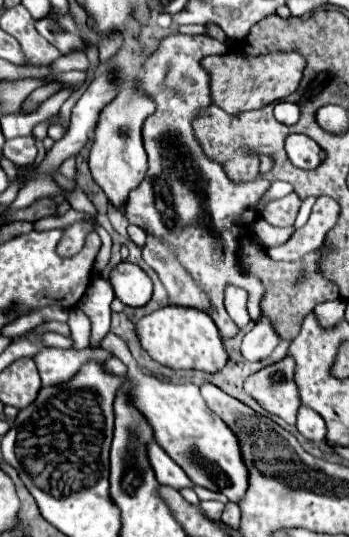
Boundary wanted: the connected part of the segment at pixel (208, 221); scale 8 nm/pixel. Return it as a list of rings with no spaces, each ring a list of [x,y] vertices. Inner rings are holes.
[[[172,33],[172,35],[164,37],[164,39],[160,41],[158,49],[144,61],[144,75],[136,81],[136,87],[138,87],[138,89],[144,89],[144,91],[146,91],[148,95],[152,95],[154,101],[158,103],[156,113],[146,119],[144,131],[142,131],[142,135],[144,135],[144,149],[146,149],[150,169],[148,169],[148,175],[146,175],[146,179],[142,181],[142,185],[130,193],[128,203],[126,203],[126,207],[124,207],[124,215],[128,217],[128,221],[134,223],[134,225],[138,225],[138,227],[142,227],[142,229],[146,231],[146,235],[148,235],[148,243],[146,243],[146,247],[142,249],[142,257],[144,257],[144,261],[158,273],[160,281],[162,281],[164,285],[168,285],[170,303],[172,303],[172,305],[182,305],[182,307],[196,307],[196,309],[200,309],[200,311],[208,311],[208,315],[214,319],[214,323],[218,325],[218,329],[220,329],[220,333],[222,333],[224,339],[234,337],[234,335],[238,333],[236,323],[230,319],[230,315],[228,315],[226,309],[224,309],[224,289],[226,289],[228,285],[236,285],[236,287],[242,287],[242,289],[248,291],[248,315],[250,315],[252,321],[260,319],[260,313],[262,313],[260,301],[262,301],[262,297],[264,297],[264,285],[262,285],[262,281],[260,281],[258,277],[248,275],[248,273],[242,269],[242,265],[240,265],[240,241],[250,235],[250,229],[252,229],[254,221],[258,219],[258,215],[262,217],[262,215],[268,213],[268,203],[266,203],[266,207],[260,209],[260,201],[262,201],[264,193],[266,193],[268,187],[270,187],[270,181],[266,181],[264,177],[256,177],[254,181],[242,181],[242,183],[230,181],[228,175],[226,175],[226,171],[224,171],[224,167],[222,167],[220,163],[208,159],[208,155],[204,155],[200,143],[194,139],[192,121],[198,117],[198,113],[206,111],[206,109],[212,105],[212,97],[210,97],[210,75],[208,75],[208,71],[204,71],[204,67],[200,65],[200,61],[202,61],[206,55],[212,55],[212,53],[226,53],[226,51],[228,51],[228,47],[226,47],[224,43],[220,43],[220,41],[216,41],[216,39],[208,37],[208,35],[180,35],[180,33]]]

